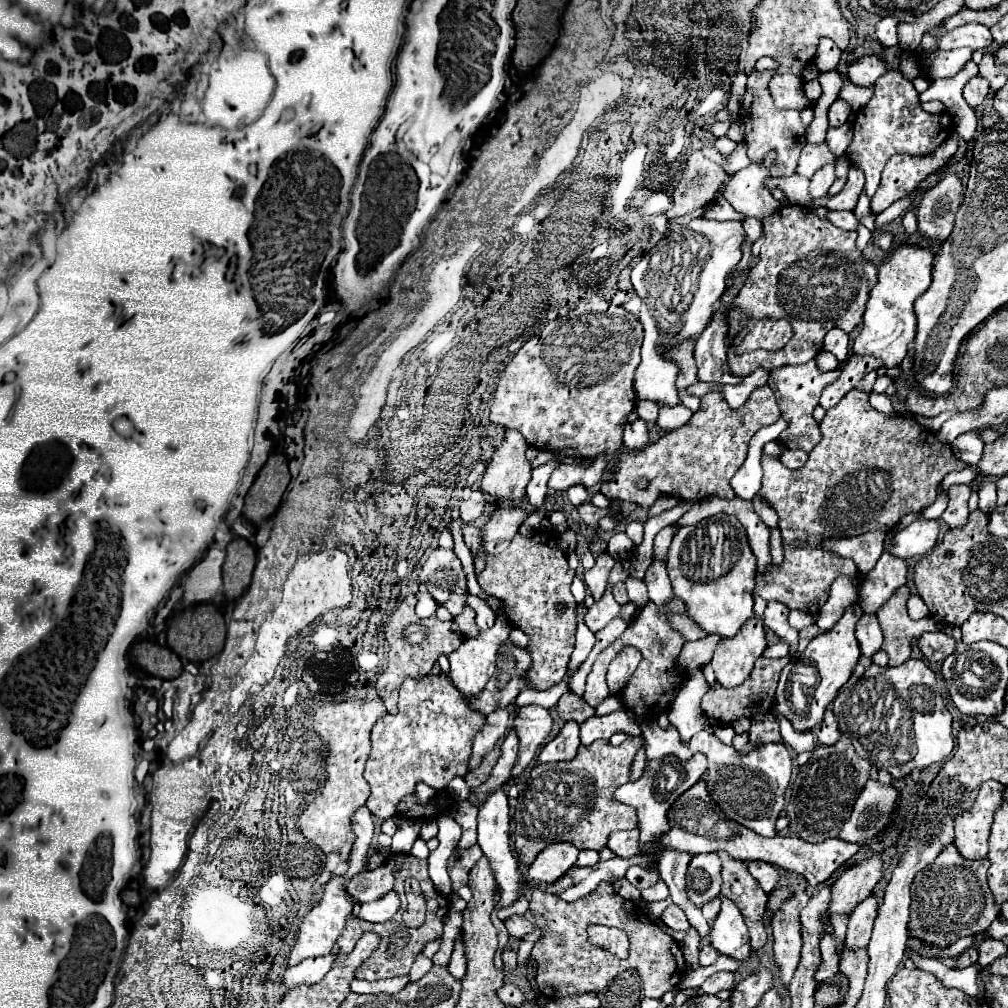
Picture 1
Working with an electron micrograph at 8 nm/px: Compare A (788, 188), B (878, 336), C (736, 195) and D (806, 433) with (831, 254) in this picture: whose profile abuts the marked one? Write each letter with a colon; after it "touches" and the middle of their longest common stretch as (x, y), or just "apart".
A: touches (797, 204)
B: touches (866, 302)
C: touches (772, 213)
D: touches (792, 364)

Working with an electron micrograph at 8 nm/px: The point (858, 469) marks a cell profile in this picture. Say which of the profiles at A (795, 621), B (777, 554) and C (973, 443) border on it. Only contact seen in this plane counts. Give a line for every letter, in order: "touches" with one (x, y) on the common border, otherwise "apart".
A: touches (803, 610)
B: touches (782, 547)
C: touches (957, 456)

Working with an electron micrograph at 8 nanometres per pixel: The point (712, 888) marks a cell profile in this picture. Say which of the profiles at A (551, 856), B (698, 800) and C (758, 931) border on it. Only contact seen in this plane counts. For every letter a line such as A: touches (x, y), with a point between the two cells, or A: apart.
A: apart
B: touches (705, 853)
C: touches (720, 872)

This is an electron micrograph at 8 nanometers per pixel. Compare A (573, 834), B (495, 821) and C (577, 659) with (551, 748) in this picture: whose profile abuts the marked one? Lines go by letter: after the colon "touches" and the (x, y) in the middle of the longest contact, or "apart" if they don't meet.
A: touches (563, 760)
B: apart
C: apart

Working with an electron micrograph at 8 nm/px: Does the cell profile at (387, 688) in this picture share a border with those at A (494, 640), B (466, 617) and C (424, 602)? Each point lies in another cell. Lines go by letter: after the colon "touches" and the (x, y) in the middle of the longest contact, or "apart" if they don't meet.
A: touches (456, 648)
B: touches (459, 628)
C: touches (416, 611)

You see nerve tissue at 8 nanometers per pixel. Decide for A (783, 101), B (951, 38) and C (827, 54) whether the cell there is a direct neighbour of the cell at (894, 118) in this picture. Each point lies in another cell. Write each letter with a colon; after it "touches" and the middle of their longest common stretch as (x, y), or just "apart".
A: apart
B: apart
C: apart

